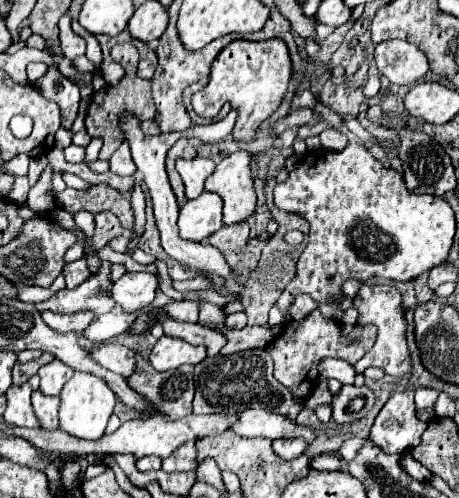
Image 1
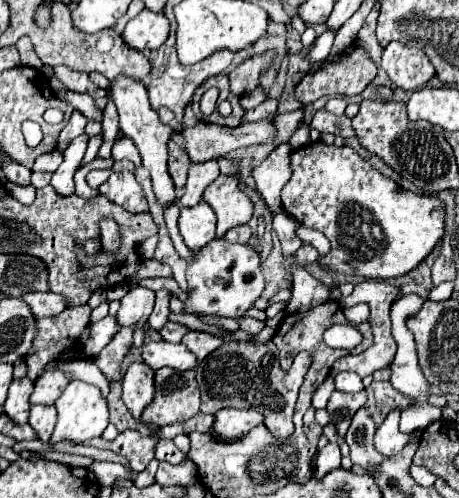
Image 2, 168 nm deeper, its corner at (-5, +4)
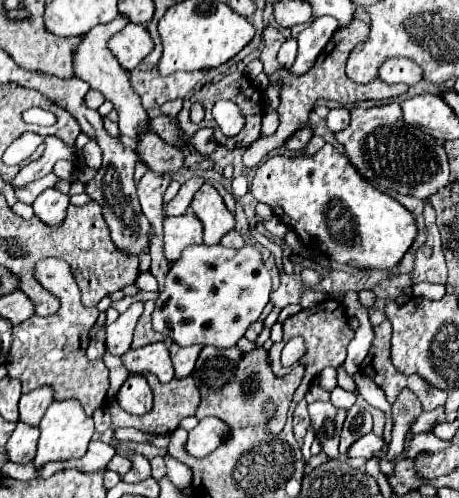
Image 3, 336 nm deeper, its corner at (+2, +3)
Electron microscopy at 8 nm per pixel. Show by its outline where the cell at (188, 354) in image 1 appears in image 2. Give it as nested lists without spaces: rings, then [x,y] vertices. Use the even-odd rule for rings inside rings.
[[[164,340],[144,344],[142,360],[154,370],[170,366],[170,368],[176,368],[180,372],[190,370],[198,364],[196,356],[184,344],[170,344],[170,342],[164,342]]]

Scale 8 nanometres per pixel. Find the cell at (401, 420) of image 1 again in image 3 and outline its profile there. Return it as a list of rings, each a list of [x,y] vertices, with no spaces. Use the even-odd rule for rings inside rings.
[[[367,433],[351,445],[349,457],[363,457],[363,459],[387,457],[387,451],[389,451],[389,443],[383,437],[375,433]]]

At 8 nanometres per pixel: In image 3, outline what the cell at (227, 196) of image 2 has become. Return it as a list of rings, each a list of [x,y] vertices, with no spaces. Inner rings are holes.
[[[205,183],[195,193],[191,209],[199,217],[199,221],[203,223],[203,241],[205,241],[205,245],[219,243],[219,239],[235,227],[233,213],[225,207],[219,191],[209,183]]]

